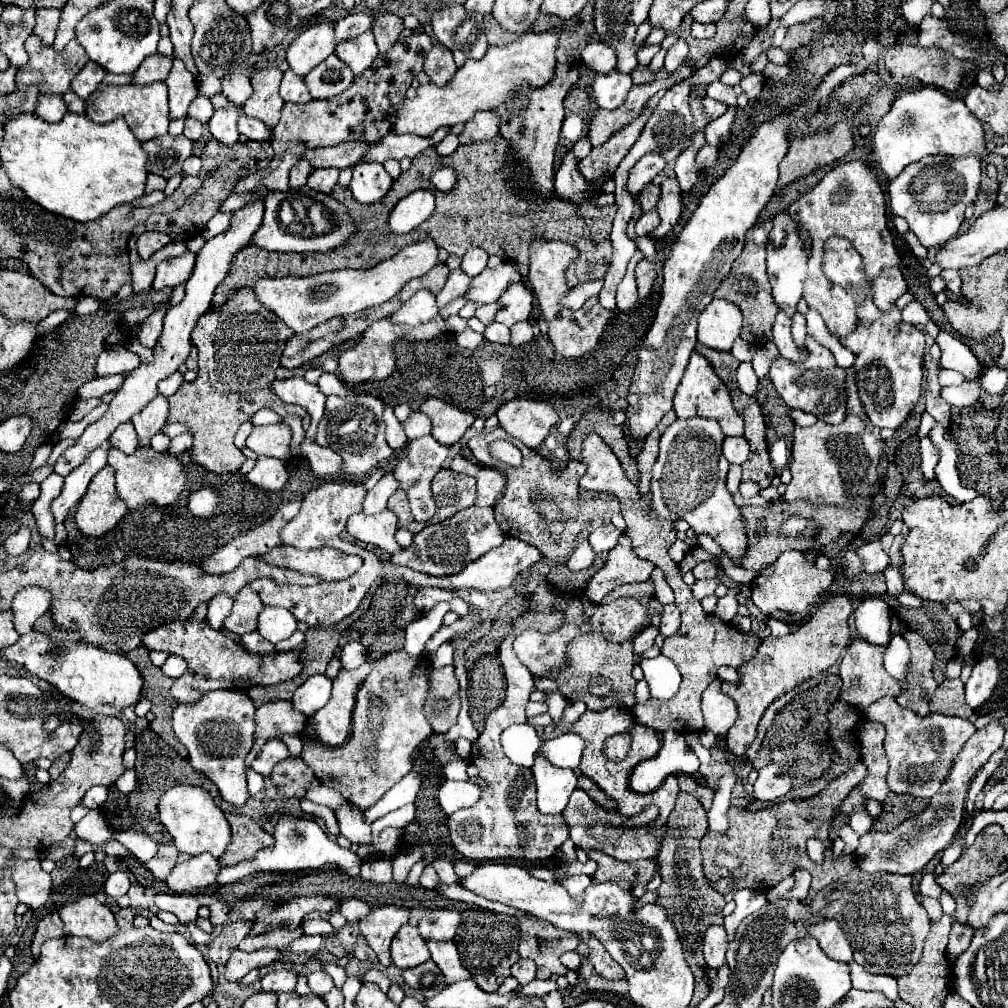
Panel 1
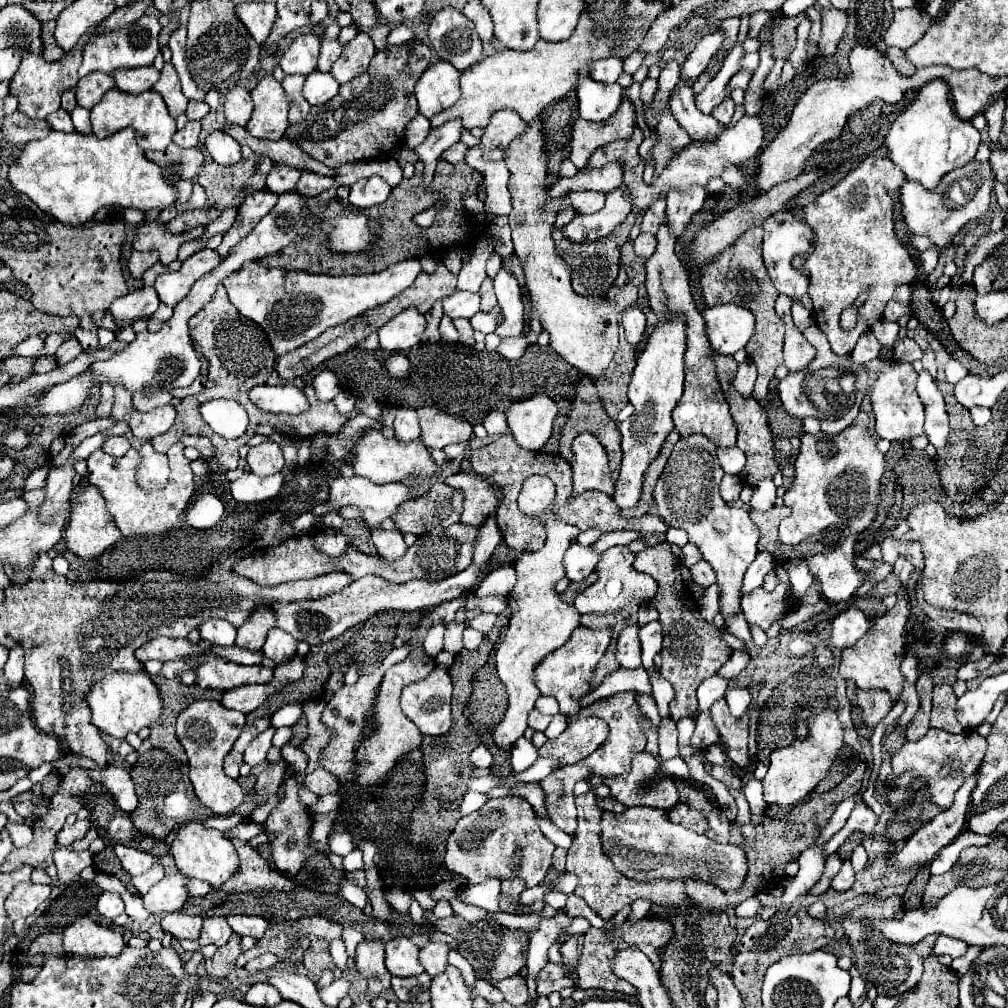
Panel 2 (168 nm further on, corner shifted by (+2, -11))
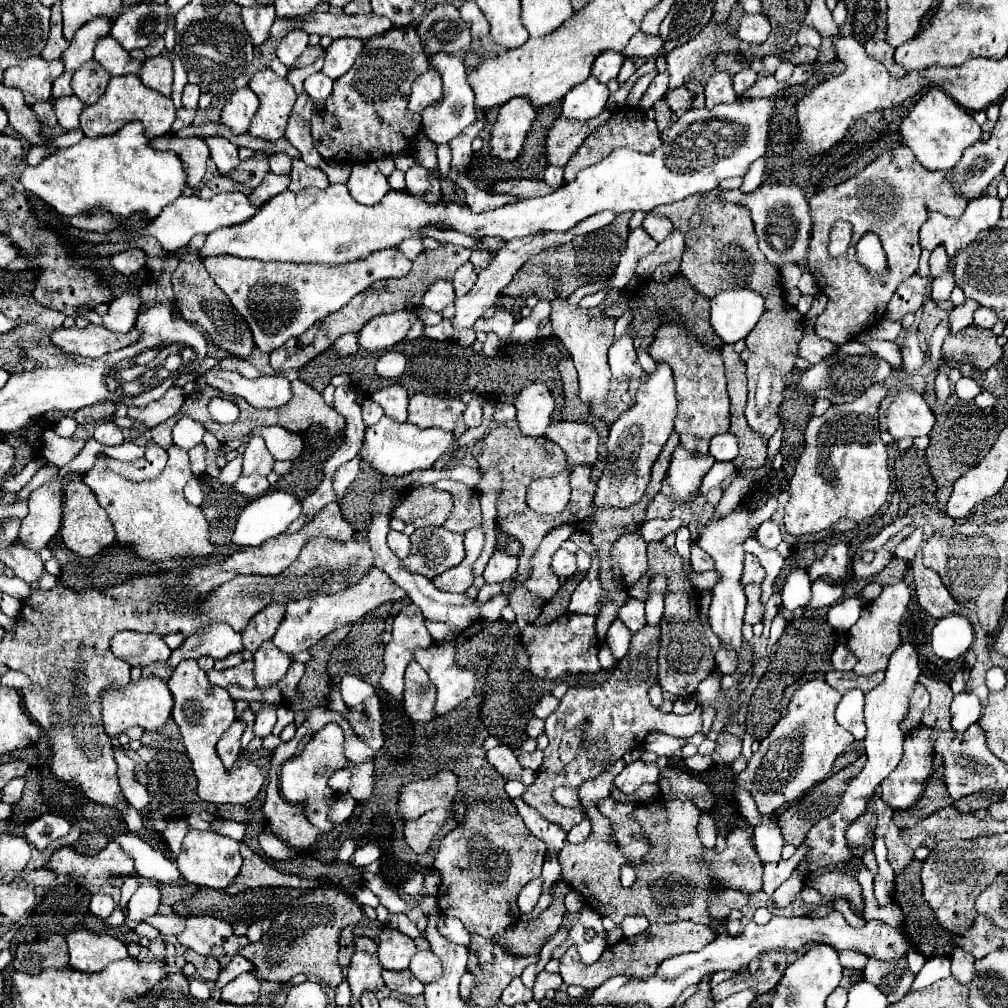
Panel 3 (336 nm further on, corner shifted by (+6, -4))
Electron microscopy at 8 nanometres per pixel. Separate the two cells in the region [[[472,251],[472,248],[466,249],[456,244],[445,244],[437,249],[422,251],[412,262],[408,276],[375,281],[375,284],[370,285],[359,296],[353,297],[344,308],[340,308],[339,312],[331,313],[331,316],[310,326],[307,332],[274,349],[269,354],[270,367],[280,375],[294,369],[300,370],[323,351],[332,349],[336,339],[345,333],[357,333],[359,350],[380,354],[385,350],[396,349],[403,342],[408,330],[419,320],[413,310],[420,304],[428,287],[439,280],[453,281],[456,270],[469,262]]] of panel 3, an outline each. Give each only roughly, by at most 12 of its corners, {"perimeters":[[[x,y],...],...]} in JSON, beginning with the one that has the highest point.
{"perimeters":[[[473,249],[424,250],[408,276],[378,280],[274,349],[280,375],[305,367],[377,315],[414,310],[428,287],[453,281]],[[377,315],[357,333],[359,350],[396,349],[418,315]]]}

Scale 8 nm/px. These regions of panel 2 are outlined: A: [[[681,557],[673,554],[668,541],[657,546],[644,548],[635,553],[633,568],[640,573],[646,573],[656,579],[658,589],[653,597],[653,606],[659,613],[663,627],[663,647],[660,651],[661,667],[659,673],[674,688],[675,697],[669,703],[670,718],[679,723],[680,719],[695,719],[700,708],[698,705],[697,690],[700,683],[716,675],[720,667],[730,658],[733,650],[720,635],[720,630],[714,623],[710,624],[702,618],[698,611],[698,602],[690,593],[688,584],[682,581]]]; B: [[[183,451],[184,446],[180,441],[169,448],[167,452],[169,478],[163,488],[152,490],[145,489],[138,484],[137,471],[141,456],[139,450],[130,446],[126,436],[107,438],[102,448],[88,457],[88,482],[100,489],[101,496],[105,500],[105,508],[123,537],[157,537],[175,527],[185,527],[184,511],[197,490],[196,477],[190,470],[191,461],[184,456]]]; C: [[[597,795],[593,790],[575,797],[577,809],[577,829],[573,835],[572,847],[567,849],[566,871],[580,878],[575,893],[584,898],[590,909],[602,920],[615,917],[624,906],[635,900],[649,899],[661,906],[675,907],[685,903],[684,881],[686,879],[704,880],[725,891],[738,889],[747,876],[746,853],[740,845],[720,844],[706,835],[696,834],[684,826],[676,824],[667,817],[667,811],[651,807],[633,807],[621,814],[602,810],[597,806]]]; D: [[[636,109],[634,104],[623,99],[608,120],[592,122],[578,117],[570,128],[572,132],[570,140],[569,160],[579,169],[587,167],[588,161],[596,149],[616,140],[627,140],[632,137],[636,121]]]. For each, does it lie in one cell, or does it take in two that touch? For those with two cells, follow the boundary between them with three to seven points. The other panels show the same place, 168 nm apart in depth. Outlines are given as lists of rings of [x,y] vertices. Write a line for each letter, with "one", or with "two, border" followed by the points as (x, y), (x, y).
A: one
B: two, border (130, 446), (123, 455), (117, 457), (100, 449)
C: two, border (603, 810), (598, 822), (601, 850), (623, 875), (638, 881), (656, 878), (683, 881)
D: one

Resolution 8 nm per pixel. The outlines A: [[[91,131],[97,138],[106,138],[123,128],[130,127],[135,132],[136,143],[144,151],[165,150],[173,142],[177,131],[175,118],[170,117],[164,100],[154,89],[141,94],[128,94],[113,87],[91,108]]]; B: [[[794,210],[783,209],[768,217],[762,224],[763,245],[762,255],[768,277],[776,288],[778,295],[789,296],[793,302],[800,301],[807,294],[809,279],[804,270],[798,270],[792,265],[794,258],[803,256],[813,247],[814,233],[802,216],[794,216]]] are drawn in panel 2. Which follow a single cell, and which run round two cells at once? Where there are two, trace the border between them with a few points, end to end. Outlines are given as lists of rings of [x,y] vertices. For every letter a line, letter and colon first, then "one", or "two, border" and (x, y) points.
A: one
B: one

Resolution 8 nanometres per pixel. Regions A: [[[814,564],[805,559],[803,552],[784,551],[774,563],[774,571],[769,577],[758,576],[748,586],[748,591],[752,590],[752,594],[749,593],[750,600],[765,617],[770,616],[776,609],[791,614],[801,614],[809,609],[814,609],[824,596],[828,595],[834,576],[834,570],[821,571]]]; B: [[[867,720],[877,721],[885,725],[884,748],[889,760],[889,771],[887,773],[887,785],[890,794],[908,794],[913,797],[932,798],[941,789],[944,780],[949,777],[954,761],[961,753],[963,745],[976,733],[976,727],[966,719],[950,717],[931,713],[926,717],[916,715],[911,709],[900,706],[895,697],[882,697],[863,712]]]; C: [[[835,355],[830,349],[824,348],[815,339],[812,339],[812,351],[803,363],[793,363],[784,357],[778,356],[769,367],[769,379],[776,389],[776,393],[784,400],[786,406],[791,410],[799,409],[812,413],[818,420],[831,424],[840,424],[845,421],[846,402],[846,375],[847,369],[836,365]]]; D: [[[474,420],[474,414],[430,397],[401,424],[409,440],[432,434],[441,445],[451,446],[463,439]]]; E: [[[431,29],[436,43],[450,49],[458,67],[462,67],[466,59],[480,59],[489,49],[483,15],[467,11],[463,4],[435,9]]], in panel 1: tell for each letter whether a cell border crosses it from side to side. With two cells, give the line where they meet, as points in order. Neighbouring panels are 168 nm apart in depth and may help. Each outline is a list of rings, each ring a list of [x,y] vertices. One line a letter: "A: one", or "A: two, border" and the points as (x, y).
A: one
B: one
C: one
D: two, border (419, 410), (429, 419), (431, 433)
E: one

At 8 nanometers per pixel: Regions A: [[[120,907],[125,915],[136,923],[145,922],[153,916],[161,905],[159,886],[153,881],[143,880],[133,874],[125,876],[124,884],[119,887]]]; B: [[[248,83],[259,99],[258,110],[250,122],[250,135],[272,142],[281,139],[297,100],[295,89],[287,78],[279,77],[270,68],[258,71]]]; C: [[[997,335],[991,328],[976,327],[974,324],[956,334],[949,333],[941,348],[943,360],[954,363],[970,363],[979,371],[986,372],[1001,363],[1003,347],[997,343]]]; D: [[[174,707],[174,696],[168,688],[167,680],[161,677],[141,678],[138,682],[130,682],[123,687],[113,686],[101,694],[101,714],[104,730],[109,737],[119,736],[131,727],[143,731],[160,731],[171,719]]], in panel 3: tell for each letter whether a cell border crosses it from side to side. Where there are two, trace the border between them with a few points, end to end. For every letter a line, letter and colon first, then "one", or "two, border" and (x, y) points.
A: two, border (142, 879), (127, 900), (124, 911)
B: one
C: one
D: one

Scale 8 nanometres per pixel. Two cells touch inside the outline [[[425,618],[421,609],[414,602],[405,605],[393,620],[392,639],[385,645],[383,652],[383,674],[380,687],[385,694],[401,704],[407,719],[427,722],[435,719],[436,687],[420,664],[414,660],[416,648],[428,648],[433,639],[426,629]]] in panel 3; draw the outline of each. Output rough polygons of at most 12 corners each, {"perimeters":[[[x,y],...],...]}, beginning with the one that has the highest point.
{"perimeters":[[[405,605],[383,652],[380,687],[398,703],[416,648],[433,639],[421,609]],[[413,660],[400,702],[407,719],[435,719],[436,687]]]}

